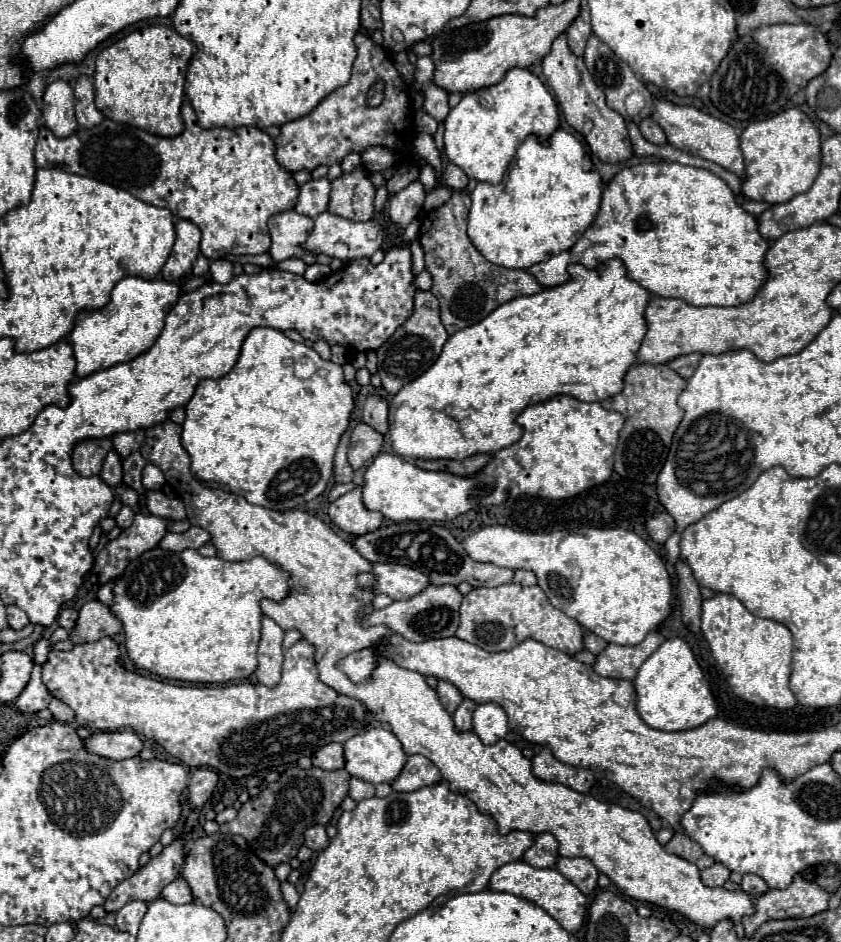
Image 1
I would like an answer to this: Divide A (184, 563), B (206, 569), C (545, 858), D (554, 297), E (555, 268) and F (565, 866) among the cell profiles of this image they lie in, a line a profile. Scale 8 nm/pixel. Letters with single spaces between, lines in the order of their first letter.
A B
C
D
E
F

